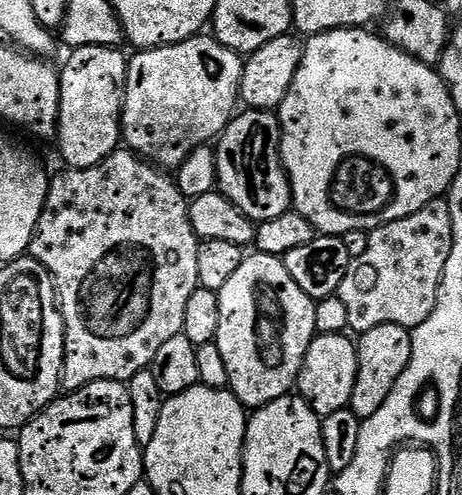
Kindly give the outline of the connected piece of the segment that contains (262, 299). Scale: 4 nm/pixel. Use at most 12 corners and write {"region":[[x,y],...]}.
{"region":[[251,253],[218,291],[217,344],[247,408],[291,393],[315,299]]}

